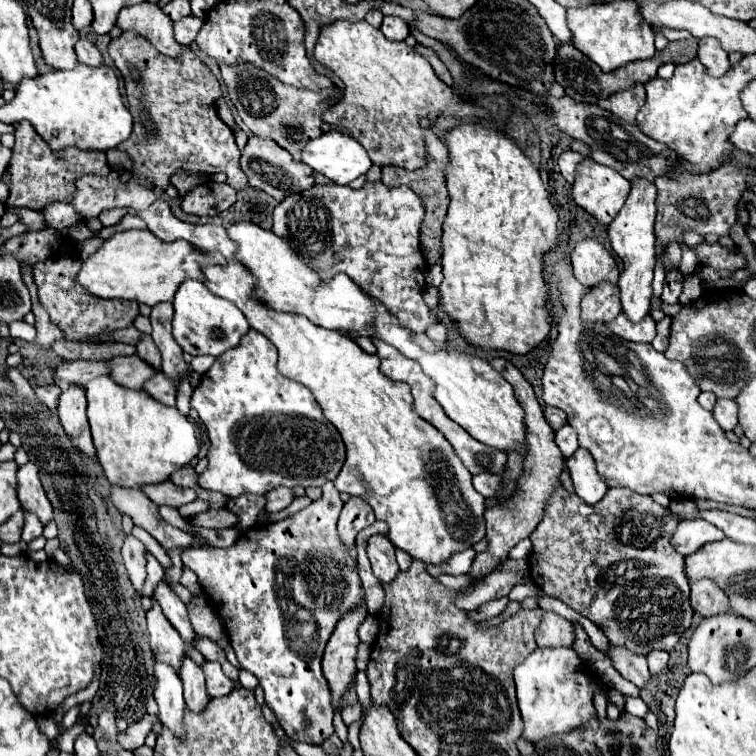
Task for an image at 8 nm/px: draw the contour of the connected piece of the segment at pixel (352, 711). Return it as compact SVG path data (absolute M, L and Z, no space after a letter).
M360 704L348 706L348 708L342 710L342 718L344 718L344 724L346 724L346 726L350 726L352 722L356 722L360 716L362 716L362 706L360 706Z

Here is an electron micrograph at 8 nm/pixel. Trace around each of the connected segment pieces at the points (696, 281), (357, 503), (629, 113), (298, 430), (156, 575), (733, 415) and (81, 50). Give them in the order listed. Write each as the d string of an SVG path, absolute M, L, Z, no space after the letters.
M695 274L686 276L683 283L683 291L679 297L679 302L688 304L700 298L703 294L700 282L700 279Z
M350 498L338 518L338 536L342 544L350 550L354 548L356 534L364 530L366 526L374 524L374 510L362 500L362 498Z
M636 82L632 88L622 90L612 94L610 98L610 112L616 114L620 120L634 124L636 120L636 112L644 106L646 102L646 94L644 94L644 84Z
M250 330L236 348L216 358L214 366L202 376L200 386L192 392L192 408L204 422L210 438L208 468L200 474L200 486L216 490L228 498L240 494L266 494L278 486L324 486L342 470L346 450L340 432L324 416L312 392L300 382L292 382L278 372L278 354L274 344L260 332Z
M146 552L146 562L148 562L148 578L144 582L144 596L150 598L154 592L154 586L164 578L164 568L150 552Z
M718 400L712 414L724 430L734 430L738 424L738 404L734 400Z
M80 38L80 40L76 42L74 50L76 50L80 62L84 62L84 64L88 64L88 66L100 66L100 64L102 64L102 54L98 52L98 48L96 48L90 40Z

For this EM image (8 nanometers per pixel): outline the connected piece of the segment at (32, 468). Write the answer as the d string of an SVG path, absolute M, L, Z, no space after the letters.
M26 462L18 468L18 500L22 508L36 514L42 524L52 520L52 504L38 478L38 468L34 462Z

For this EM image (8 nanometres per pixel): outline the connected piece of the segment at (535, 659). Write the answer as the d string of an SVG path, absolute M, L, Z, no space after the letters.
M536 648L522 664L514 668L514 682L518 692L518 708L524 720L522 738L536 744L548 736L564 734L580 728L596 716L594 676L572 648Z

